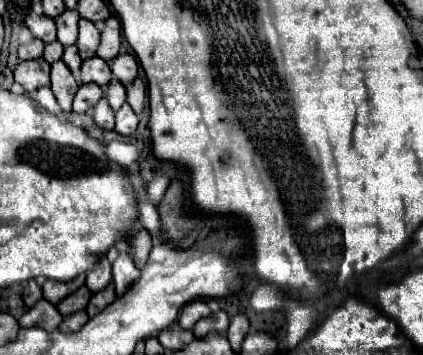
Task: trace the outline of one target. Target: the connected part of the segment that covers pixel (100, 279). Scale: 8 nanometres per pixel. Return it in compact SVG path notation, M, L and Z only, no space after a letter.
M106 255L100 257L100 261L96 263L96 267L92 271L88 271L86 275L86 285L90 287L92 293L98 293L102 291L106 285L110 285L112 281L112 267L110 267L110 261Z

